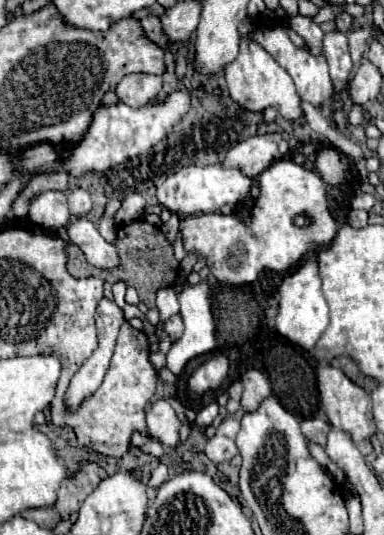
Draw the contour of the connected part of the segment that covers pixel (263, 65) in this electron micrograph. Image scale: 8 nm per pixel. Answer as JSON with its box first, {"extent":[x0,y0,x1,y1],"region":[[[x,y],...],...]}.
{"extent":[225,18,305,124],"region":[[[245,18],[239,26],[241,32],[241,48],[239,48],[239,56],[235,62],[231,62],[225,68],[225,78],[227,78],[227,88],[231,98],[245,110],[251,112],[263,112],[265,108],[273,106],[285,120],[295,122],[295,124],[303,124],[305,114],[301,108],[301,98],[297,94],[297,88],[291,80],[291,76],[273,60],[273,56],[269,52],[265,52],[255,40],[247,40],[253,34],[253,22],[251,18]]]}

